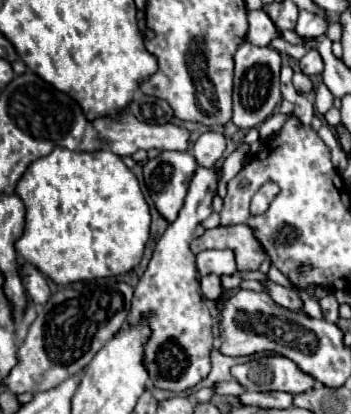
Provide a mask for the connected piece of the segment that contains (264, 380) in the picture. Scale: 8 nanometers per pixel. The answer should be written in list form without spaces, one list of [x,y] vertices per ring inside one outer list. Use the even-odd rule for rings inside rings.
[[[281,355],[235,365],[231,375],[249,391],[287,391],[297,395],[311,389],[315,383],[311,375],[305,375],[291,359]]]

